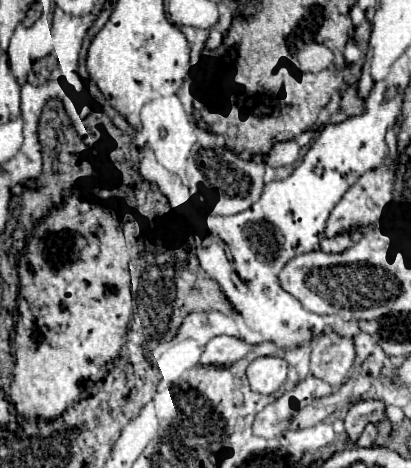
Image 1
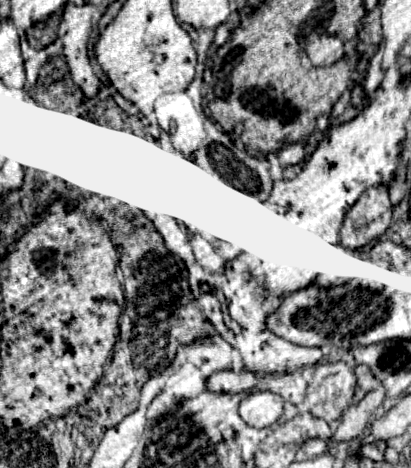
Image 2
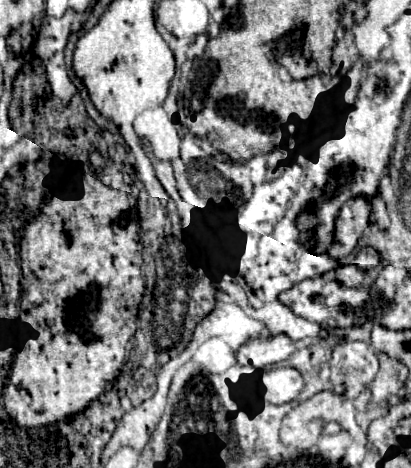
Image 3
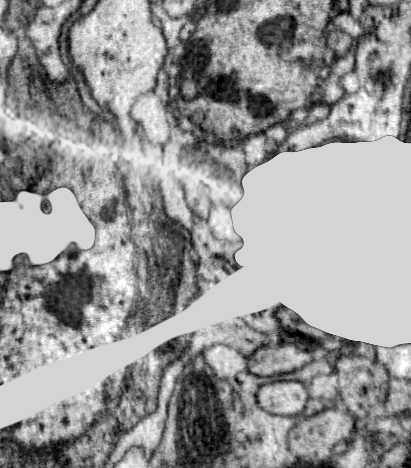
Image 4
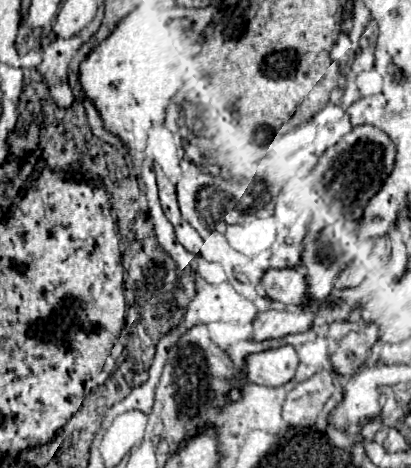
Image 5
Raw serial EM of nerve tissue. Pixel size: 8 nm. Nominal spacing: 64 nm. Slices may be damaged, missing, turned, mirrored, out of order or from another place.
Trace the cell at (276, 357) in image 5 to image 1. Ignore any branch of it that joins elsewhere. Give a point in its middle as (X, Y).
(266, 376)

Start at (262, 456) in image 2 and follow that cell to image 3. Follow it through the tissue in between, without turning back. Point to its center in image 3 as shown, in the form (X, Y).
(302, 427)

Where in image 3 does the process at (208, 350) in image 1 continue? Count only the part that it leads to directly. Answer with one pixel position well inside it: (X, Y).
(265, 352)

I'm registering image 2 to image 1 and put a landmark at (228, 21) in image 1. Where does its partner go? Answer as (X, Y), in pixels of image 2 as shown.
(239, 18)

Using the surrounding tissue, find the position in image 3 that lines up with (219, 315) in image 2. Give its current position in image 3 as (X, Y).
(242, 292)

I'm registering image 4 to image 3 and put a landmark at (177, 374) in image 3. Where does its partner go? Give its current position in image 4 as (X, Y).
(181, 386)

